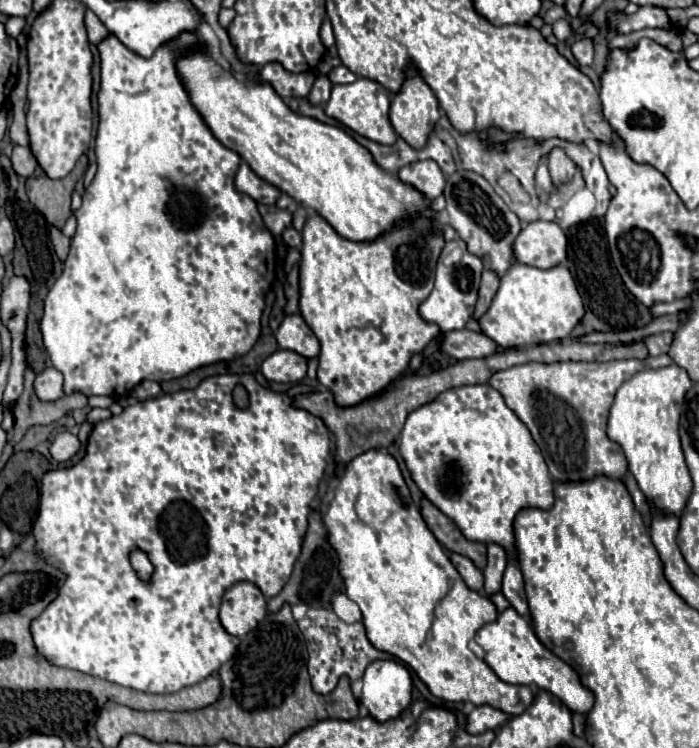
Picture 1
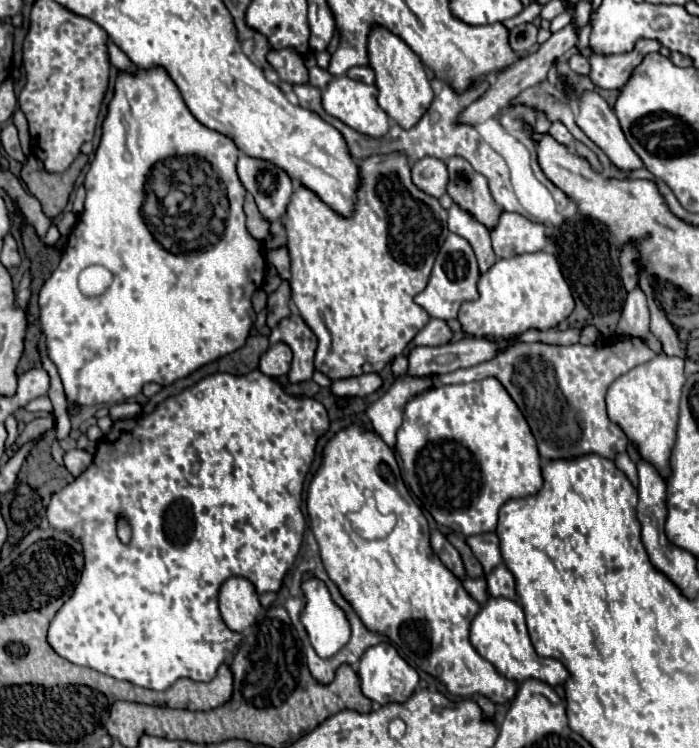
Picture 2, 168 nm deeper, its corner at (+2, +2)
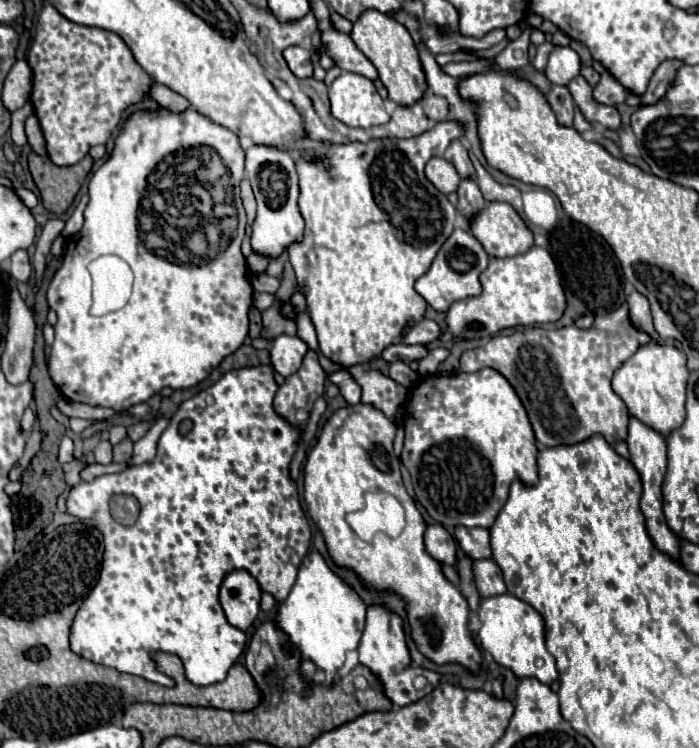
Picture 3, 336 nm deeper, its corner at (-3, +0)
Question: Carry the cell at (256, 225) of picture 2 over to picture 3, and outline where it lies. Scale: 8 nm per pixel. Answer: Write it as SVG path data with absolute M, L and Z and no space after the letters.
M247 177L241 181L241 201L243 201L243 207L247 211L247 223L251 225L255 219L255 197L253 197L253 191L251 191Z

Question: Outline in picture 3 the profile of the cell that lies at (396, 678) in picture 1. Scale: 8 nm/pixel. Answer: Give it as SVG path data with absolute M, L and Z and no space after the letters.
M369 605L367 607L367 623L363 629L363 637L359 643L359 661L361 665L367 665L375 675L381 677L383 685L385 685L385 693L393 703L411 703L413 695L397 695L397 691L401 689L397 685L397 675L411 665L411 655L409 655L409 647L405 641L405 629L403 629L403 619L389 611L385 605Z

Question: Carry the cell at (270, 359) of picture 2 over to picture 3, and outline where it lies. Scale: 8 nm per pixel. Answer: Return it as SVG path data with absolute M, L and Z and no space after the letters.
M279 335L271 347L271 363L277 373L281 373L283 377L289 377L299 369L307 351L309 351L307 343L297 335L295 337Z

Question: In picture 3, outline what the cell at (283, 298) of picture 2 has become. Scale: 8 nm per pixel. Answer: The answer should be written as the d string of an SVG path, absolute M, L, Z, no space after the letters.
M275 301L269 309L265 309L261 313L263 317L263 331L261 337L267 341L273 341L279 335L295 335L297 333L297 325L291 319L283 319L279 313L279 303Z

